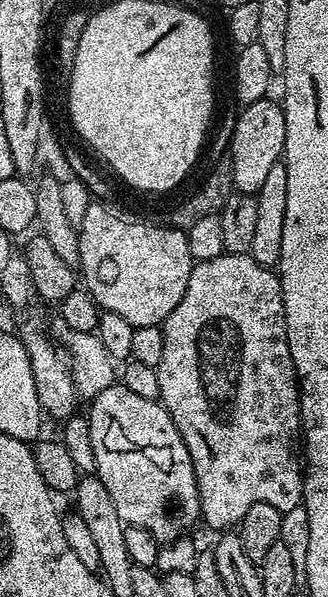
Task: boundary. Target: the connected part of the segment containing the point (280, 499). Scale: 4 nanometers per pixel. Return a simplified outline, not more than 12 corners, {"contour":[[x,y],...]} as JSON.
{"contour":[[198,261],[158,402],[215,533],[303,501],[278,274]]}

